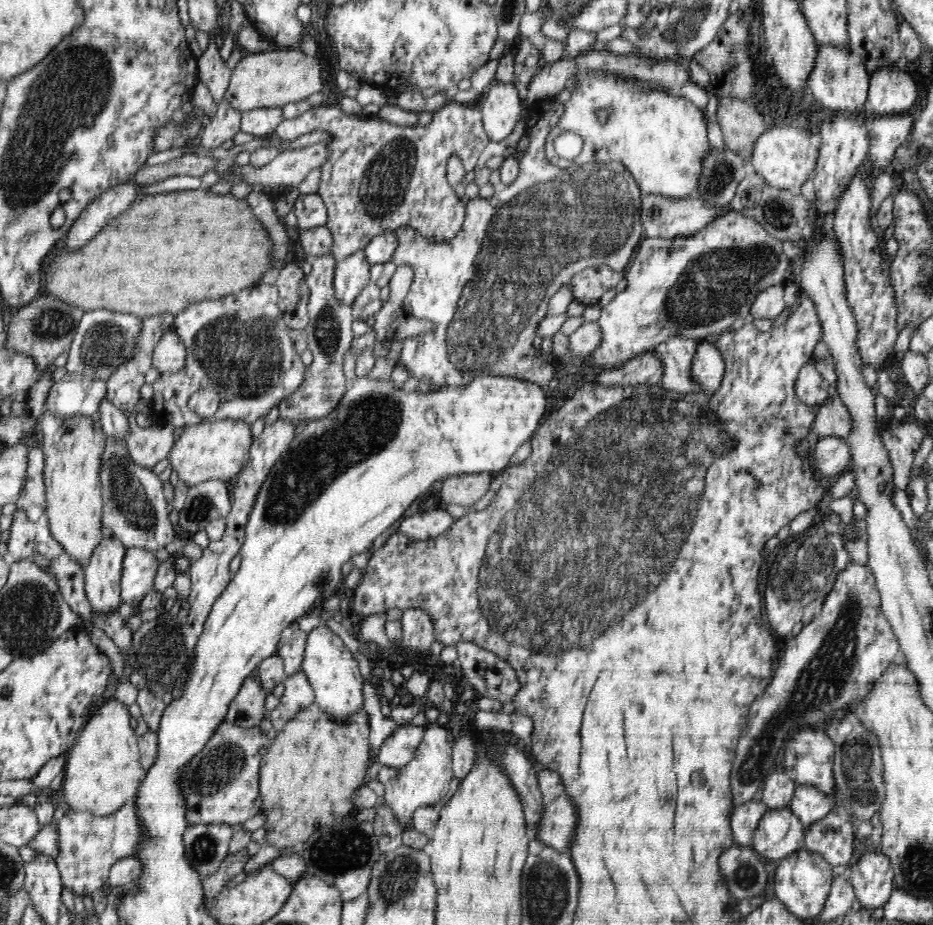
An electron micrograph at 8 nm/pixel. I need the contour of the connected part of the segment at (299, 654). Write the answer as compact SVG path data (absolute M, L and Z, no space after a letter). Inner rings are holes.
M294 622L290 627L282 631L281 640L277 646L277 654L282 657L286 668L286 676L294 676L300 672L304 660L304 648L308 633L300 630L299 622Z

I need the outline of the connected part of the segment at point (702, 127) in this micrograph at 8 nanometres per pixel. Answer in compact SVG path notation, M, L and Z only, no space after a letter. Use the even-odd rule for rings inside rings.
M592 70L590 73L575 77L575 80L566 86L566 88L573 87L573 90L570 100L565 103L564 113L555 124L554 130L548 134L545 146L546 157L558 167L564 166L565 161L557 156L554 149L554 140L560 133L578 134L583 139L583 150L569 164L585 167L590 161L598 163L616 161L630 171L642 193L676 200L697 197L698 180L702 176L702 159L711 150L705 116L700 108L697 108L690 100L680 97L675 90L659 88L659 90L648 91L631 82L626 82L625 78L632 77L620 77L604 70ZM600 110L606 110L609 113L608 120L604 123L596 116Z

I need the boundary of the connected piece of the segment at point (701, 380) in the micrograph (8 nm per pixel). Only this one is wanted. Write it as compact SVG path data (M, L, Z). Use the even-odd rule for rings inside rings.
M698 342L696 351L690 379L693 384L698 383L706 394L716 392L722 384L722 376L726 370L724 356L713 343Z

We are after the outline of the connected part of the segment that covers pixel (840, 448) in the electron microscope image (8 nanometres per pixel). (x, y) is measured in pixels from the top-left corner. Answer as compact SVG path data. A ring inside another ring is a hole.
M838 436L820 437L814 448L812 464L824 476L834 476L848 471L850 447Z

